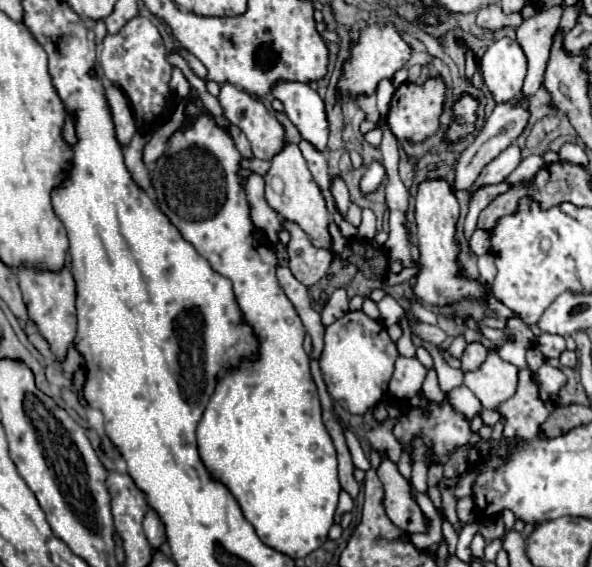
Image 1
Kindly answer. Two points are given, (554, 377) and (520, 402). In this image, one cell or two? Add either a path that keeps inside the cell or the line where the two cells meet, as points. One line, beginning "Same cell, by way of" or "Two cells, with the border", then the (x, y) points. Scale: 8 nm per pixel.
Two cells, with the border (535, 373), (536, 380), (539, 382), (540, 400), (546, 403), (549, 402), (549, 399), (557, 397)

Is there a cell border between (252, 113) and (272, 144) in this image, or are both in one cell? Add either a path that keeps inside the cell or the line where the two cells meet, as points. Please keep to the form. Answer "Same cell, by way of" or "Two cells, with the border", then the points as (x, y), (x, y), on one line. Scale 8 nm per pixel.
Same cell, by way of (264, 130)

